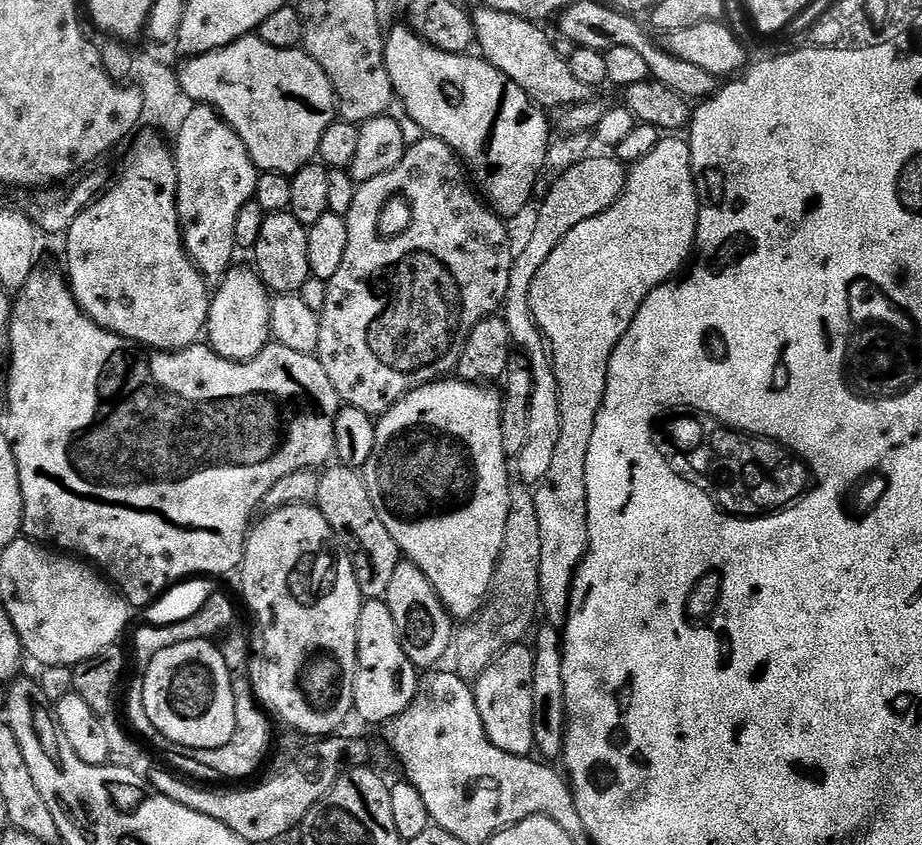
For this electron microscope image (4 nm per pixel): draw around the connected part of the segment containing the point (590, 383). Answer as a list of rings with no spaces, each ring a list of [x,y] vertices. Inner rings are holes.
[[[662,138],[646,158],[631,165],[624,193],[602,214],[578,222],[546,258],[534,278],[530,292],[532,316],[544,334],[552,353],[552,368],[560,391],[562,434],[554,449],[554,459],[546,478],[535,489],[538,526],[542,530],[540,563],[540,607],[549,625],[563,629],[568,623],[568,603],[572,601],[572,582],[576,569],[588,553],[588,495],[586,494],[586,453],[594,434],[594,422],[606,394],[610,358],[634,322],[642,302],[658,286],[673,279],[689,263],[696,248],[696,227],[700,221],[701,193],[692,170],[687,139]]]

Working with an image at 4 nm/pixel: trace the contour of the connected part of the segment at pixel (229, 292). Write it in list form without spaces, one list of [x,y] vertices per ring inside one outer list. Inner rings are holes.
[[[232,267],[224,275],[224,281],[215,285],[212,292],[212,305],[208,315],[208,327],[206,329],[207,343],[217,354],[227,360],[252,360],[273,339],[272,334],[272,302],[267,286],[262,278],[251,267]]]

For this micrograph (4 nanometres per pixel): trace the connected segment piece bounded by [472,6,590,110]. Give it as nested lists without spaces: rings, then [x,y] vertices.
[[[477,8],[472,12],[472,21],[476,30],[476,44],[481,48],[479,51],[483,59],[506,74],[510,82],[522,86],[522,90],[534,103],[545,110],[563,110],[589,99],[589,88],[574,78],[571,63],[563,60],[554,50],[553,37],[547,36],[537,21],[494,8]]]

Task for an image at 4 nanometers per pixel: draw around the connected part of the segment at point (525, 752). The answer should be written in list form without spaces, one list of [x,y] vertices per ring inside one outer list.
[[[527,643],[511,644],[500,655],[500,659],[489,665],[481,676],[474,681],[476,705],[482,718],[482,726],[498,746],[498,750],[506,750],[506,754],[515,756],[532,756],[534,742],[534,651],[527,648]]]

